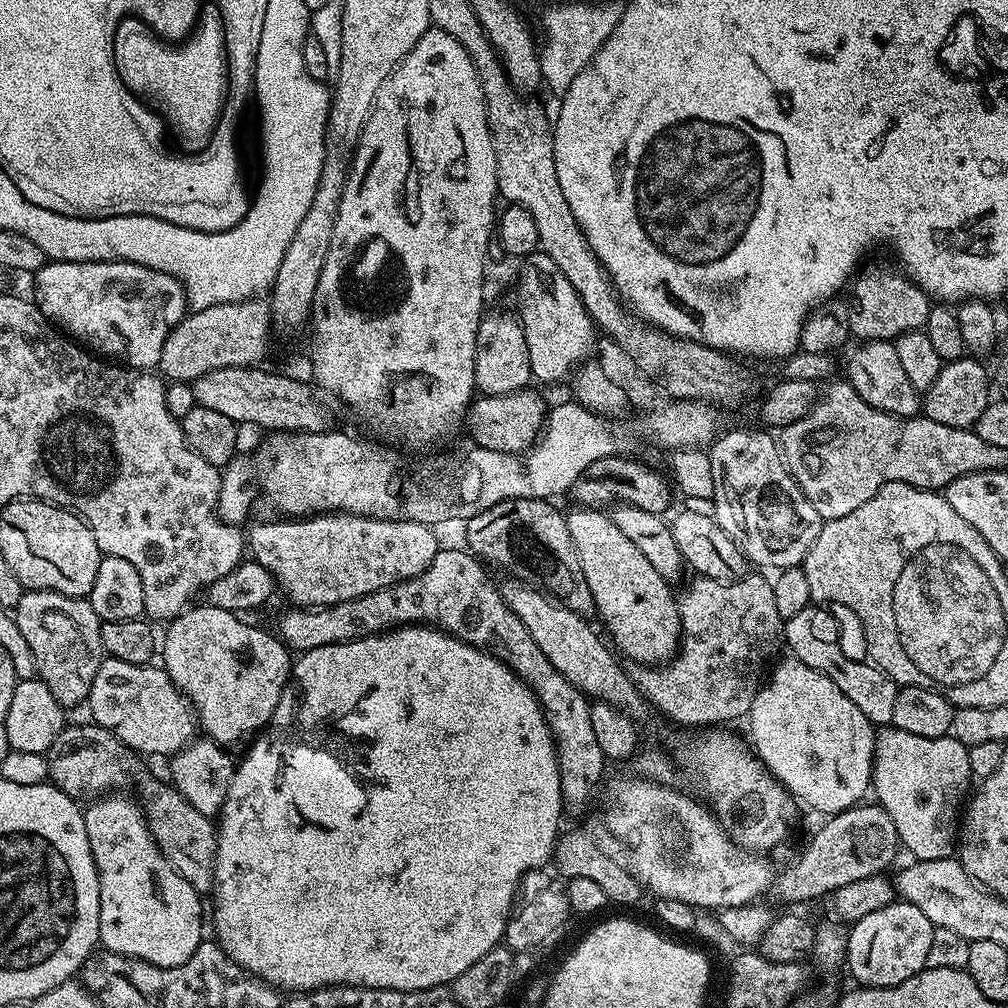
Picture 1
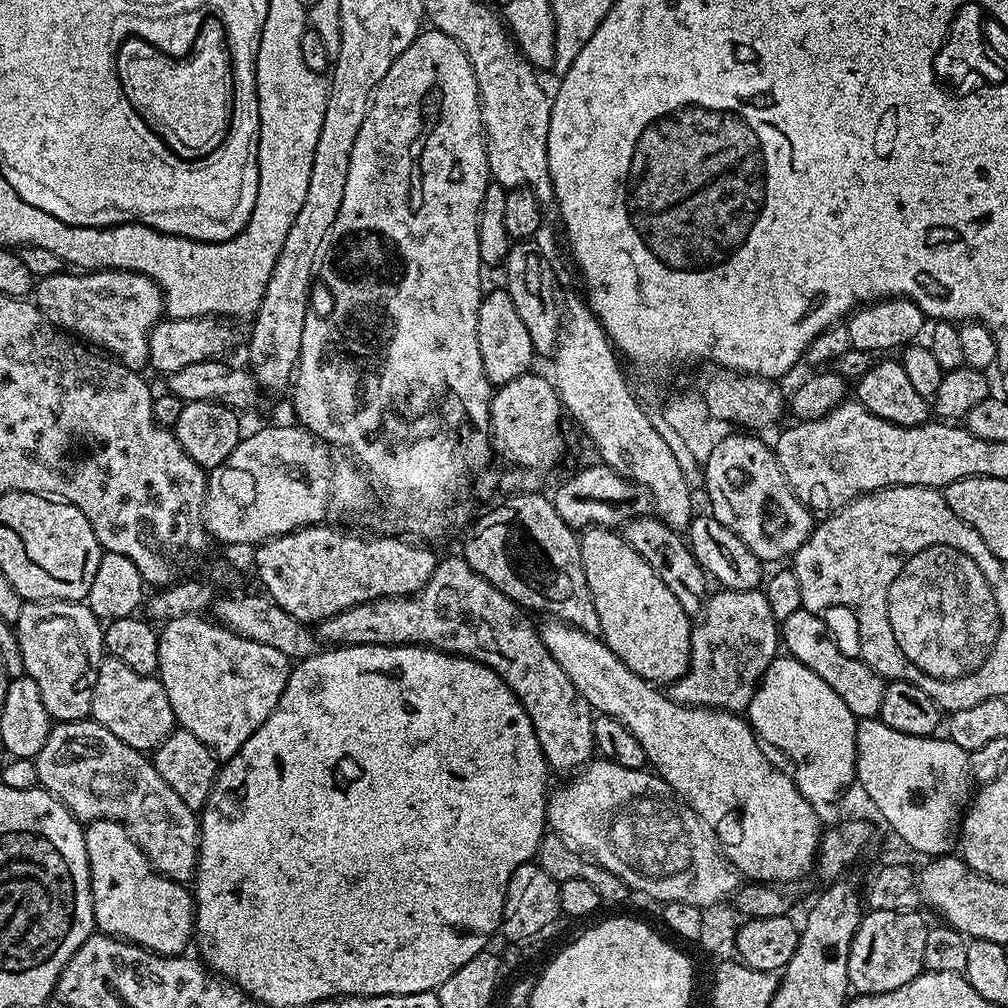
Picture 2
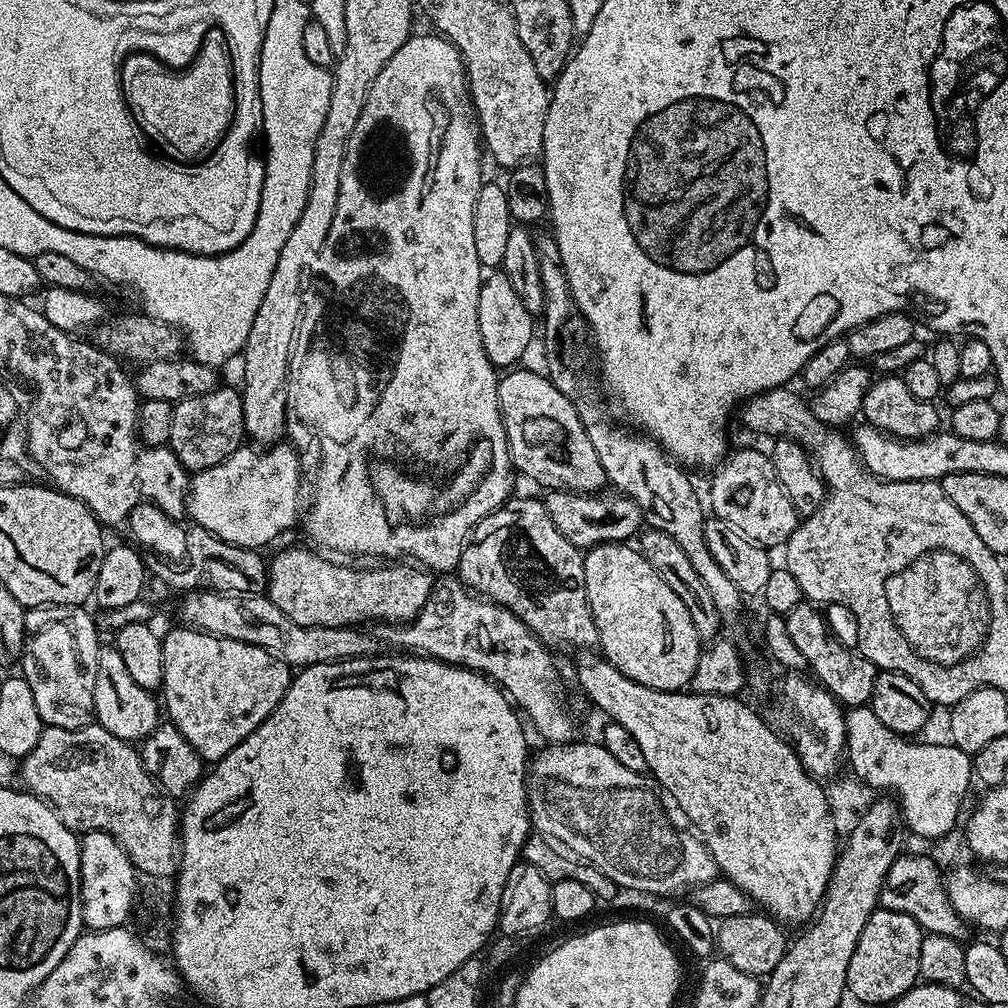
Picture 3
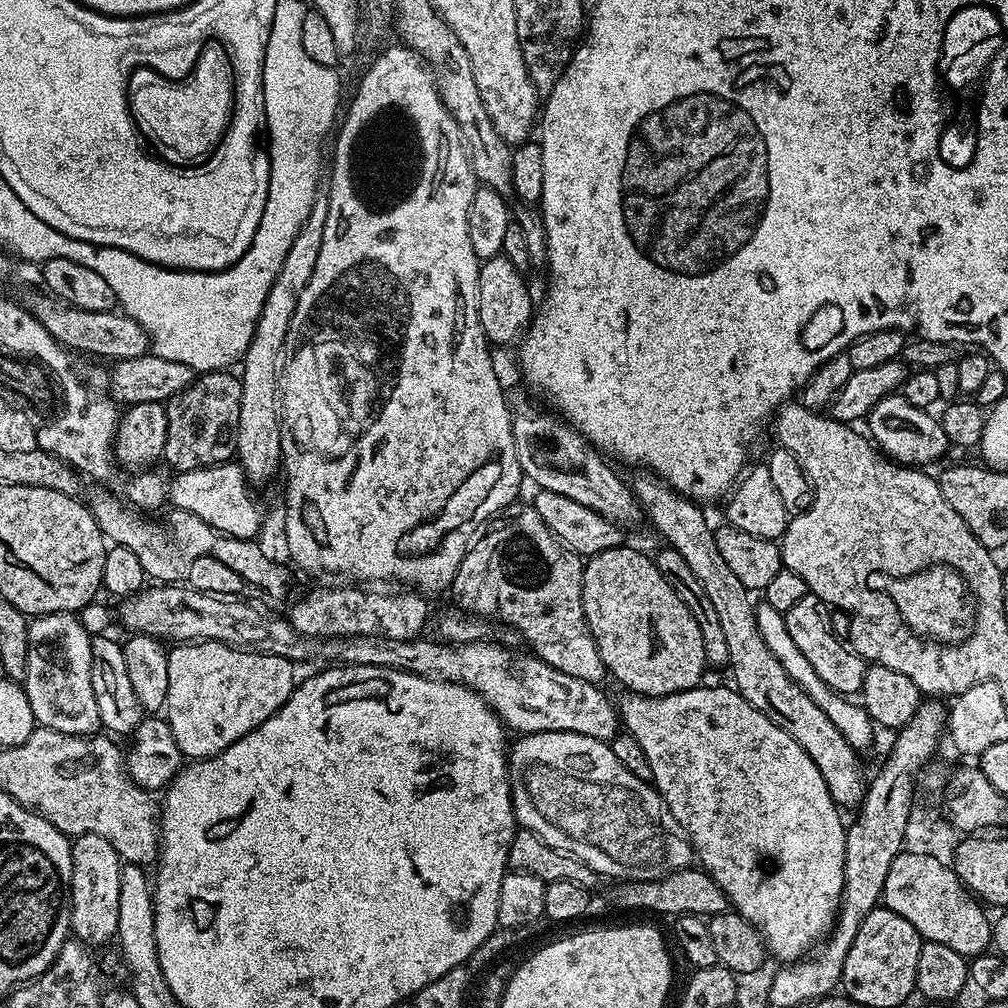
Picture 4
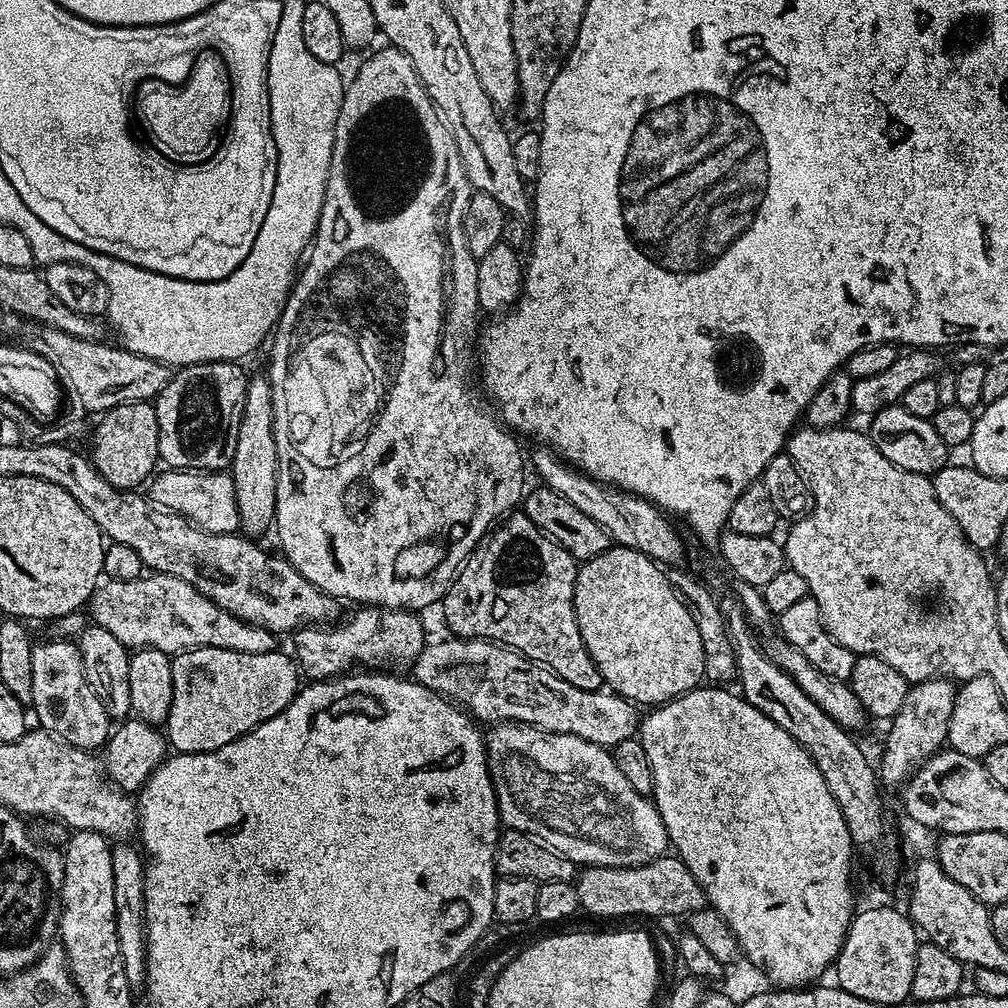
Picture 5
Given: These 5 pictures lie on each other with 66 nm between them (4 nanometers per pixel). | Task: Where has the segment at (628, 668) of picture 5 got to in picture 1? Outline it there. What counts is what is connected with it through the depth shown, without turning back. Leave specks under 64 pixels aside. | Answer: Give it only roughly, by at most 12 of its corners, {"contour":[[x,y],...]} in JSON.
{"contour":[[607,511],[566,519],[621,657],[681,651],[673,585]]}

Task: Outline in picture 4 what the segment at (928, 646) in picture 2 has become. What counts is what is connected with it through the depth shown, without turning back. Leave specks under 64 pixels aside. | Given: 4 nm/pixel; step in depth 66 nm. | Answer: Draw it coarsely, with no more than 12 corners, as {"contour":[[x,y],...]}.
{"contour":[[958,564],[892,578],[898,620],[930,648],[972,642],[980,598]]}

